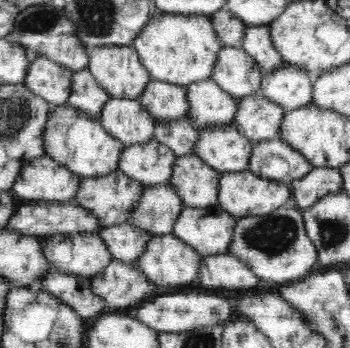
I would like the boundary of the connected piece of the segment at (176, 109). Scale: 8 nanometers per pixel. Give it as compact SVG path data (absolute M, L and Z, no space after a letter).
M159 80L148 81L138 100L157 121L186 117L189 111L187 87Z

